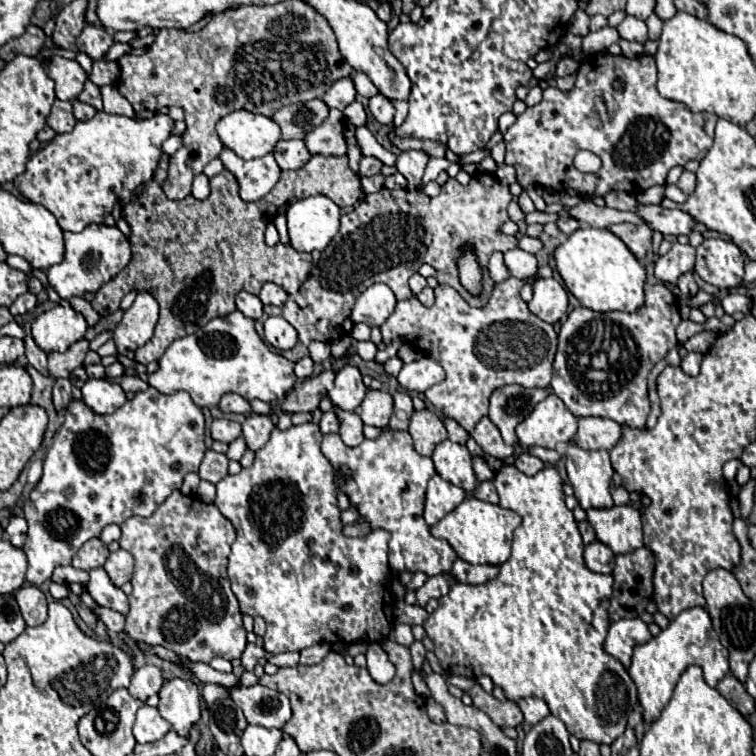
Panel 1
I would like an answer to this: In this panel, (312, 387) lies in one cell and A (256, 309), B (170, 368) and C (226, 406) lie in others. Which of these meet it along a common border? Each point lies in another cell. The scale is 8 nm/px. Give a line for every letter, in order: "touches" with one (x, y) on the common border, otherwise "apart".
A: apart
B: touches (289, 390)
C: apart

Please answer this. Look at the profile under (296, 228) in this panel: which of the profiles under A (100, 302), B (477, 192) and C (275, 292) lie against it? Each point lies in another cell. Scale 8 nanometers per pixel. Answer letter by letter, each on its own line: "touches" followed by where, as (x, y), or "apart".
A: touches (317, 194)
B: touches (337, 232)
C: apart

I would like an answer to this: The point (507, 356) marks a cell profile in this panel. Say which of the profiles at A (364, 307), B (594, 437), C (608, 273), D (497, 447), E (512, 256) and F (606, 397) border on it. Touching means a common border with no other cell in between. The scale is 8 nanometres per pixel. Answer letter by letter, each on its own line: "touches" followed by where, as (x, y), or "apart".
A: touches (389, 316)
B: apart
C: apart
D: touches (477, 422)
E: touches (517, 277)
F: touches (553, 358)

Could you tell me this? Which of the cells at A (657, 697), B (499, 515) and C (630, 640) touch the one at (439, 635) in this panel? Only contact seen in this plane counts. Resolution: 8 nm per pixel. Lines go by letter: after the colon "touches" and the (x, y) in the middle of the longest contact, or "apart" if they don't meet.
A: touches (634, 683)
B: touches (514, 531)
C: touches (608, 652)

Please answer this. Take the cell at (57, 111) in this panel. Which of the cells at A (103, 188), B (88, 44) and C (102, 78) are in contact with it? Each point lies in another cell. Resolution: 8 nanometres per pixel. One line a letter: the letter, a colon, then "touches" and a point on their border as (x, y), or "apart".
A: touches (69, 130)
B: apart
C: apart

